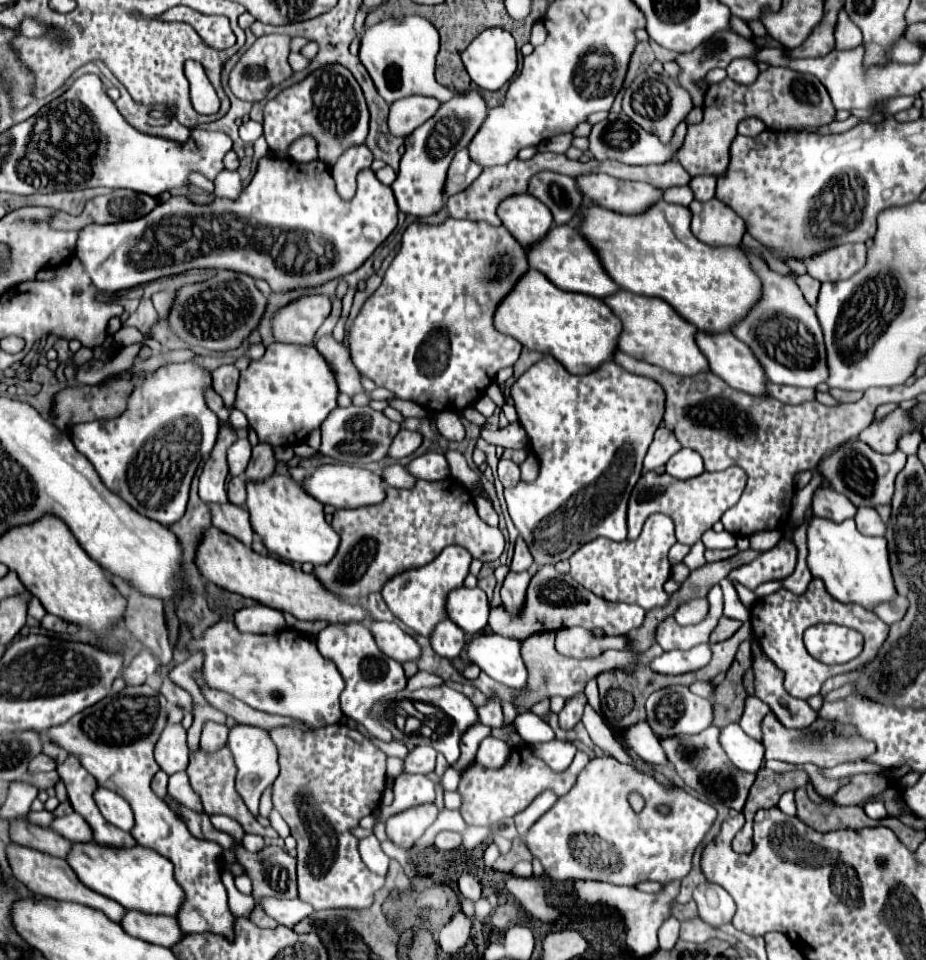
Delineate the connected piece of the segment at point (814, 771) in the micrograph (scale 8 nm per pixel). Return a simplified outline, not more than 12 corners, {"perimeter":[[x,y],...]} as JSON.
{"perimeter":[[803,765],[821,795],[835,793],[847,779],[829,781],[815,765]]}

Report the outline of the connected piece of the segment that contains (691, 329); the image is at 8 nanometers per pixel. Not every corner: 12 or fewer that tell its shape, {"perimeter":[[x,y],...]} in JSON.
{"perimeter":[[619,289],[619,351],[675,375],[709,369],[695,325],[663,299]]}

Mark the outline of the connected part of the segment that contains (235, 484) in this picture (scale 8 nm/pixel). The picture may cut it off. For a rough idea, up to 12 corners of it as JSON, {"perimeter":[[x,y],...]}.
{"perimeter":[[233,477],[227,485],[229,503],[245,507],[245,481]]}

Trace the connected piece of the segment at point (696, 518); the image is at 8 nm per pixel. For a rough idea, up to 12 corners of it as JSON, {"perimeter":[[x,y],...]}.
{"perimeter":[[741,467],[685,481],[649,471],[627,513],[629,539],[649,515],[693,545],[739,501]]}

